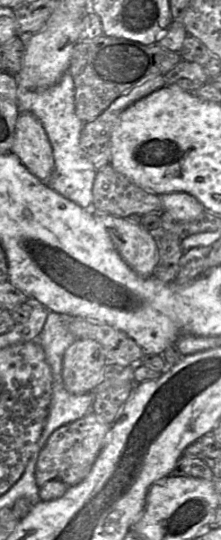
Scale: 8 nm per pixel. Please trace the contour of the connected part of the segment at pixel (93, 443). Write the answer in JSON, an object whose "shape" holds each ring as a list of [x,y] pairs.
{"shape":[[[90,411],[84,417],[63,425],[52,432],[39,453],[35,467],[35,480],[38,487],[47,481],[59,479],[69,487],[82,482],[90,473],[100,451],[105,445],[105,438],[111,424]]]}

